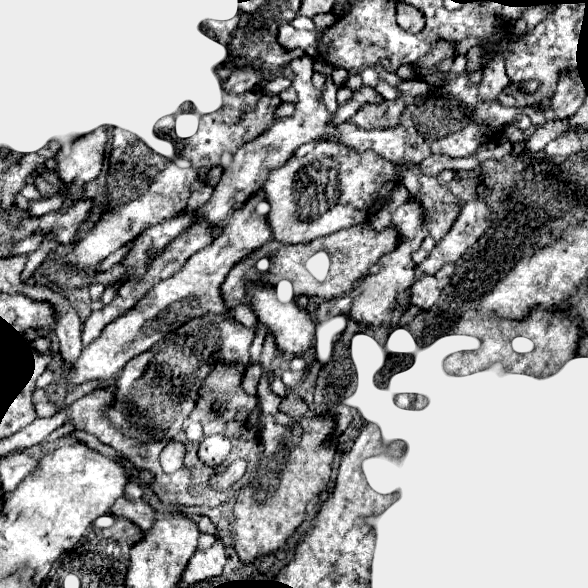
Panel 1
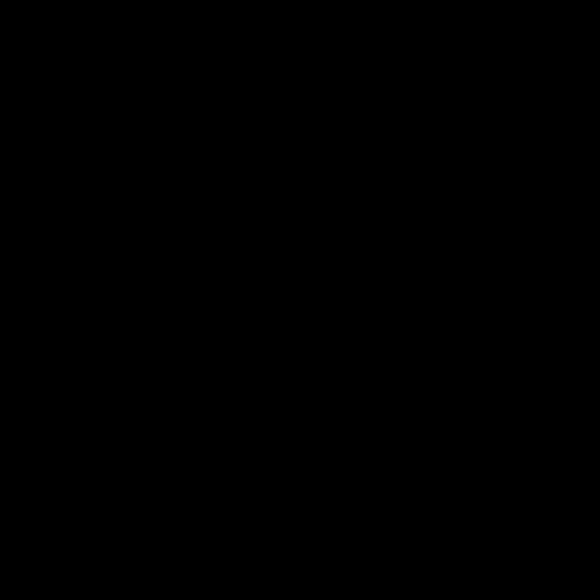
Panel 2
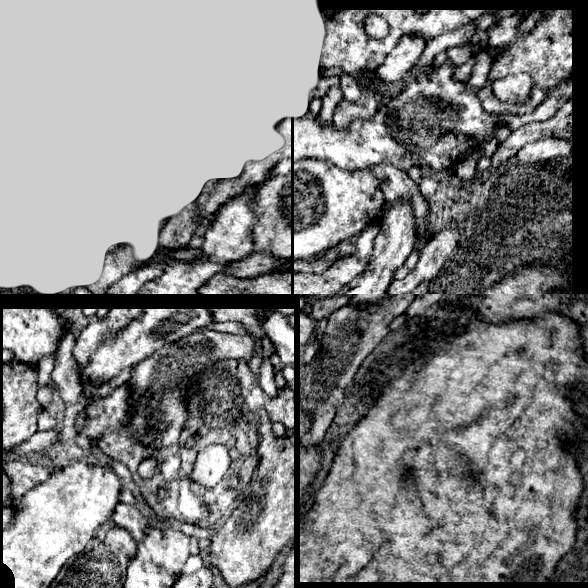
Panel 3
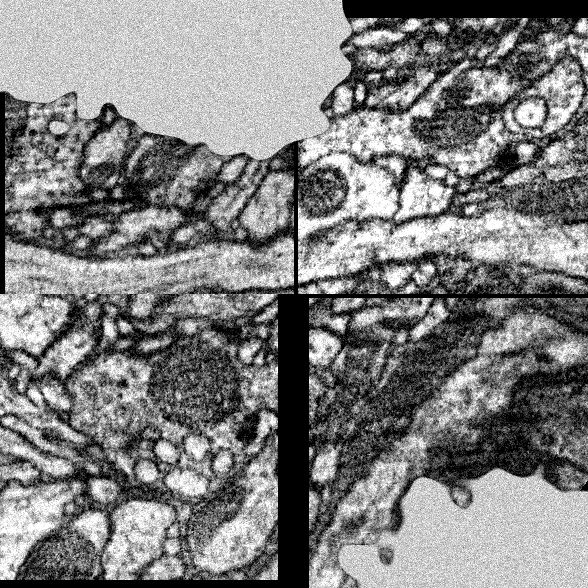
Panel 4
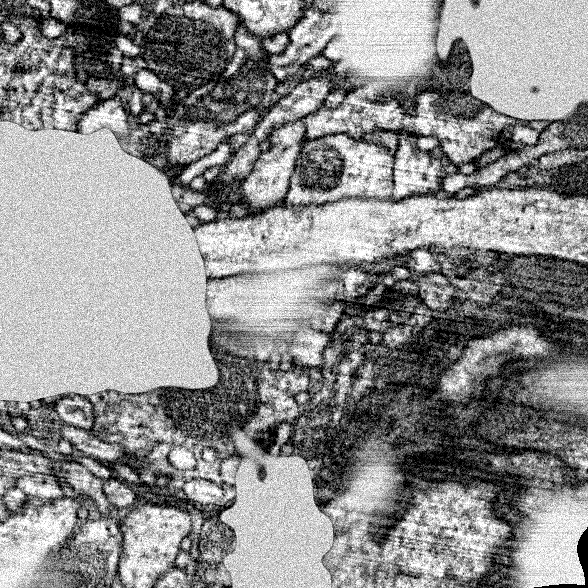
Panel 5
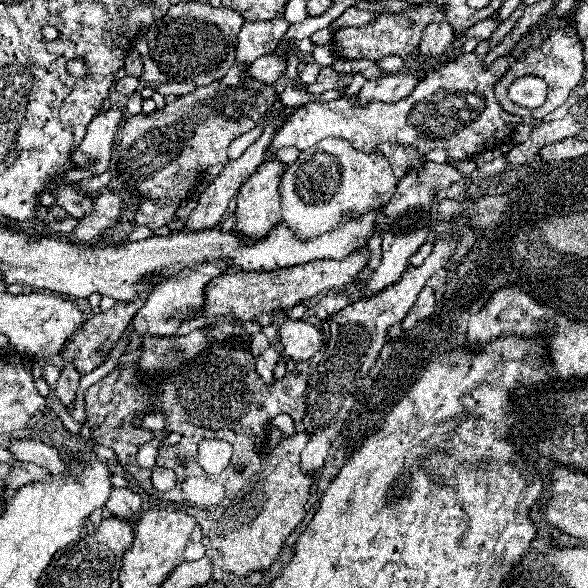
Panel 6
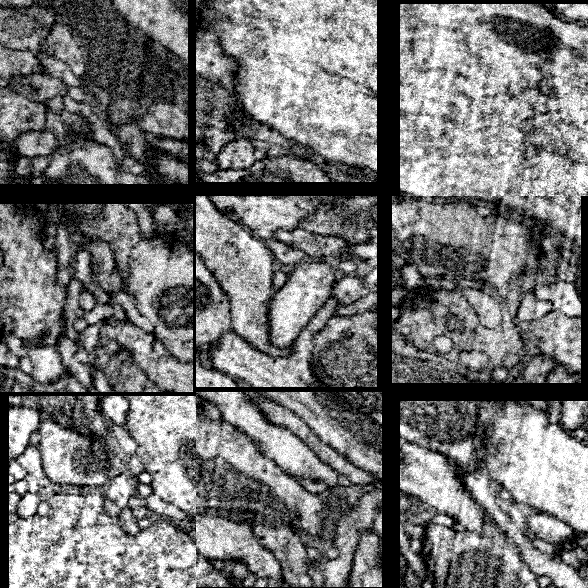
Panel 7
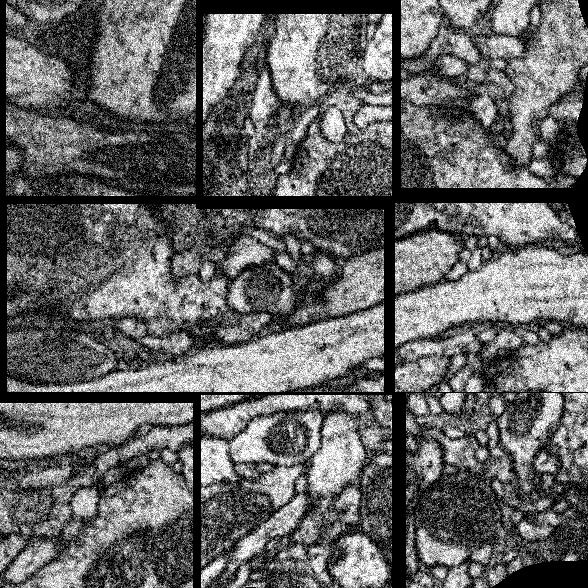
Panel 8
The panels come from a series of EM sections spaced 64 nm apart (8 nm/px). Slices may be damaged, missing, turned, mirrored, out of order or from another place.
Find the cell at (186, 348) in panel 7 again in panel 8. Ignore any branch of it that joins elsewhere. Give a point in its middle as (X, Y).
(289, 438)

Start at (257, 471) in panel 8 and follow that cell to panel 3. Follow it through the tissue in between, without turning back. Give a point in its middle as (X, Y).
(395, 184)

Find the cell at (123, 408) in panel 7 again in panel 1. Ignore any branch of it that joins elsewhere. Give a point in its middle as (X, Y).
(246, 78)

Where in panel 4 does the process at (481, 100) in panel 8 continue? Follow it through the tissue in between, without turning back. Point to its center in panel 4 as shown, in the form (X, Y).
(56, 399)

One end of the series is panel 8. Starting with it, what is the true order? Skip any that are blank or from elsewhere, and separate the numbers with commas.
8, 5, 4, 6, 3, 1, 7

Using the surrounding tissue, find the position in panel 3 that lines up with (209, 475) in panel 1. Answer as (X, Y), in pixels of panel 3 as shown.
(204, 490)

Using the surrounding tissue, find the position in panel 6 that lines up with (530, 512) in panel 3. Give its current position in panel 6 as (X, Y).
(499, 512)

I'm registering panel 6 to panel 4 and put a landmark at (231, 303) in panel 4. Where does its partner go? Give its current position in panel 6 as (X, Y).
(248, 311)

